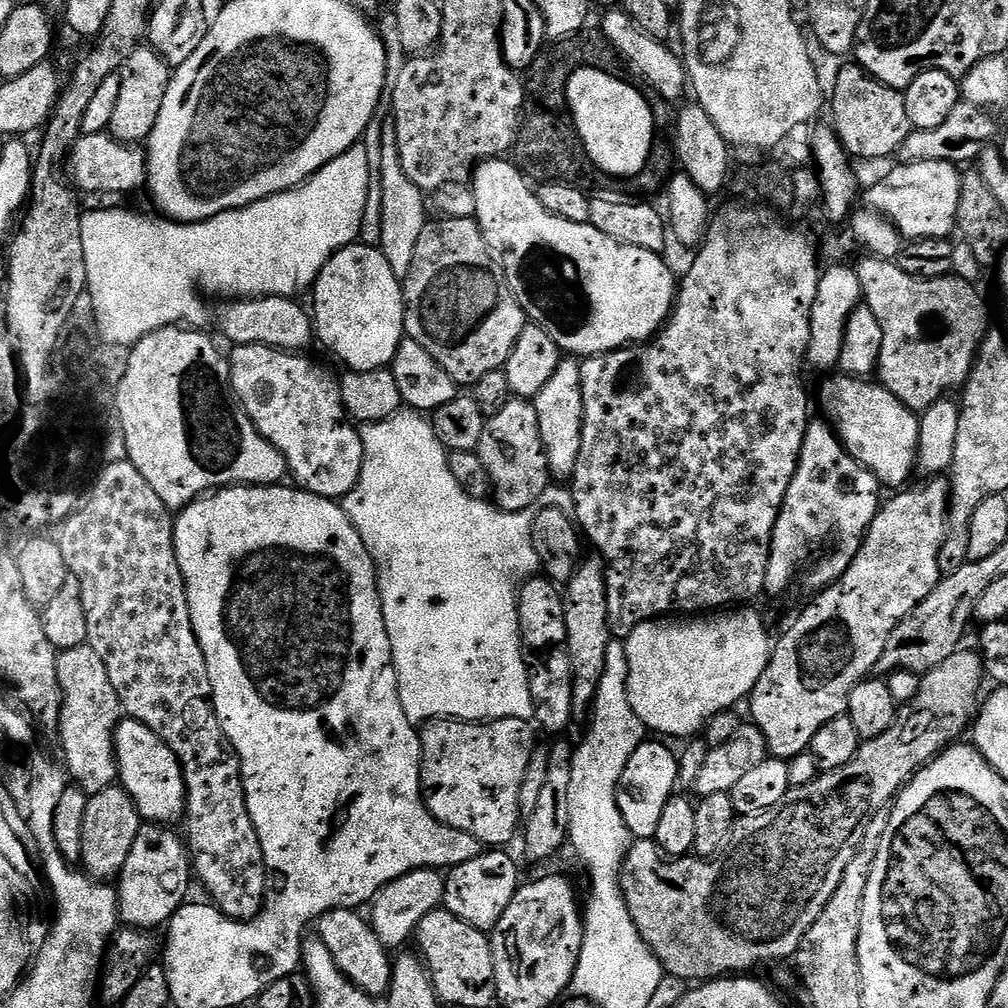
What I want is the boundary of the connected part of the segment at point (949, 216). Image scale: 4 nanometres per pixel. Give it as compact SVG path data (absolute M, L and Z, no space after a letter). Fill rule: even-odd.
M945 160L897 163L895 167L869 190L871 211L881 212L898 229L905 241L949 239L957 231L956 215L964 181L961 169Z

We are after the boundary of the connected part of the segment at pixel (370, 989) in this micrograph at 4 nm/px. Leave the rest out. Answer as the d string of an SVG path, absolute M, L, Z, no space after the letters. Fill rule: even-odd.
M355 908L330 910L315 921L315 935L324 943L326 950L330 950L330 958L334 958L338 970L342 970L351 984L371 998L384 998L388 995L388 987L392 981L394 960L389 949L378 942L371 923L365 917L363 920L360 915Z

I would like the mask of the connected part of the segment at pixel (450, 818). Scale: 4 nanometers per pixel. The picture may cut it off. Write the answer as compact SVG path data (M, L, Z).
M506 718L487 722L463 720L429 720L419 729L420 734L420 787L424 804L438 822L459 832L470 834L484 846L504 846L507 840L517 839L521 823L518 794L522 790L522 778L526 778L526 766L534 751L533 725L526 720Z

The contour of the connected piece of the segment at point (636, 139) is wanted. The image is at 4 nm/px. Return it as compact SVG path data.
M577 67L568 79L566 108L572 111L570 120L584 143L587 159L601 173L613 178L631 178L650 163L658 121L652 117L648 97L643 91L640 93L634 85L608 72L611 71L604 68Z

